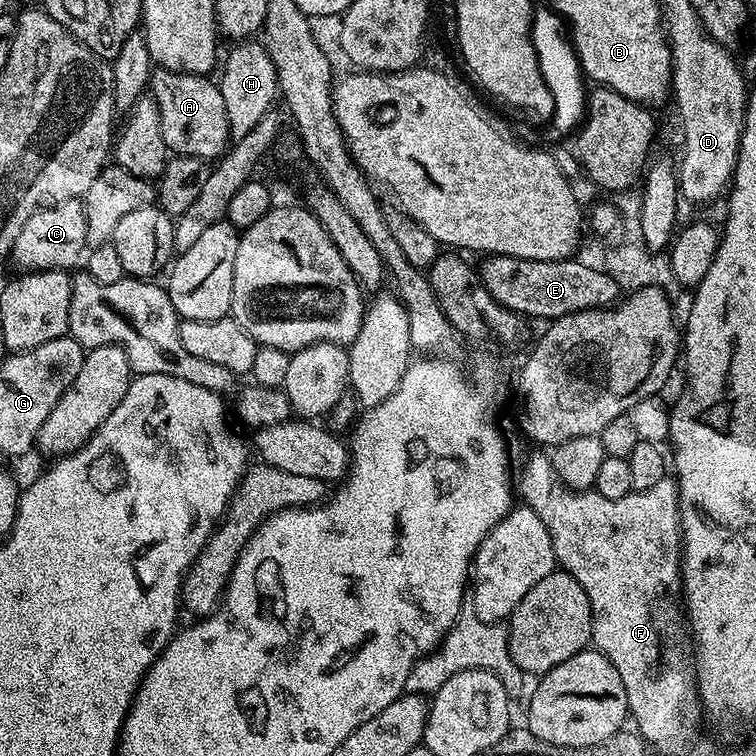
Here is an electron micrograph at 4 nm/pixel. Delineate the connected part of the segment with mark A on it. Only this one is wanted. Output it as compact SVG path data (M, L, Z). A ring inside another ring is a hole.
M157 67L150 81L150 96L160 111L164 141L169 153L196 156L205 162L219 161L230 144L226 102L222 102L220 85L208 76L191 76Z

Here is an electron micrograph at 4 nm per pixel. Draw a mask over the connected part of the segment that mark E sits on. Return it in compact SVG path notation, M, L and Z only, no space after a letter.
M489 255L484 265L478 268L481 282L490 290L490 294L504 308L516 313L521 318L533 316L536 320L551 322L562 318L566 314L574 314L591 308L607 308L619 301L622 291L614 282L614 278L608 275L603 267L591 268L583 264L580 258L569 258L566 260L519 260L513 256Z

